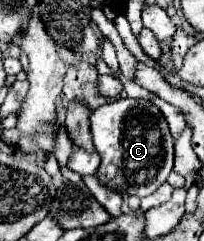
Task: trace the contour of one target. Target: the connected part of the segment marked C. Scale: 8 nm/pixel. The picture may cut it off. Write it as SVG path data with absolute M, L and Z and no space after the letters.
M116 98L90 114L90 130L102 162L98 176L112 190L124 188L128 194L144 198L168 180L174 162L174 138L162 112L148 100Z

